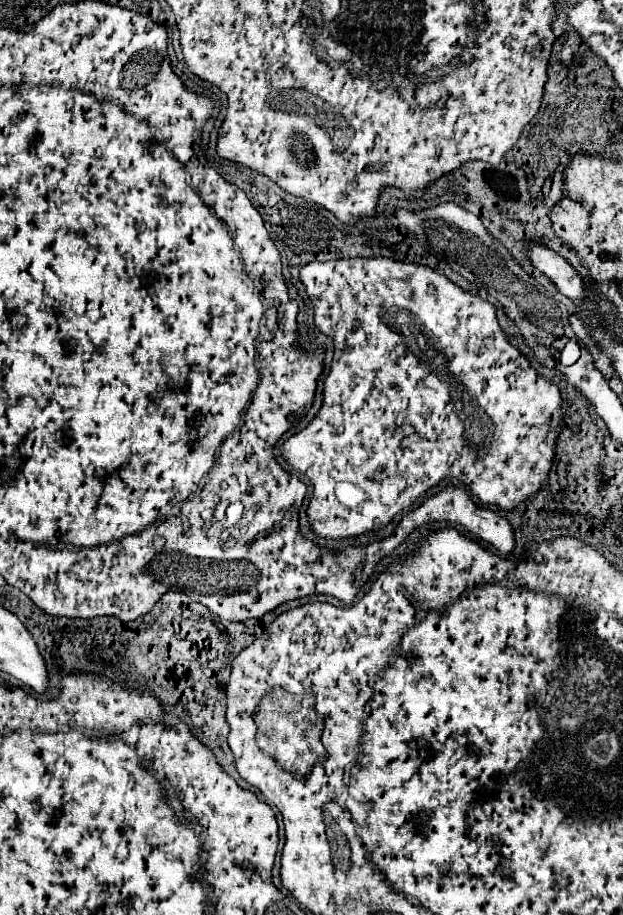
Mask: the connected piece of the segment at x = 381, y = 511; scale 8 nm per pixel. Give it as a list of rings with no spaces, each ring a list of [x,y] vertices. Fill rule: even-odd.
[[[352,257],[352,259],[334,259],[334,261],[328,261],[328,263],[308,263],[308,265],[304,265],[304,267],[300,269],[300,279],[302,279],[302,283],[304,283],[304,287],[306,287],[308,299],[310,299],[312,305],[314,305],[314,323],[316,323],[316,329],[318,329],[322,335],[334,339],[334,369],[330,369],[330,375],[326,377],[326,385],[324,385],[324,403],[322,403],[318,415],[308,423],[306,429],[302,429],[300,433],[292,435],[292,437],[280,447],[280,451],[282,451],[282,457],[284,457],[294,469],[298,469],[300,473],[304,473],[304,475],[308,477],[308,481],[312,483],[312,489],[314,489],[314,491],[312,491],[312,497],[310,497],[310,505],[308,505],[306,515],[308,515],[308,521],[310,521],[310,529],[312,529],[318,537],[340,541],[340,539],[348,539],[348,537],[354,537],[354,535],[368,533],[368,531],[376,525],[376,521],[380,521],[380,523],[390,523],[402,509],[412,507],[416,499],[420,499],[426,491],[430,491],[432,487],[436,487],[442,479],[456,479],[456,481],[460,481],[462,485],[466,485],[466,487],[472,491],[472,495],[474,495],[480,503],[484,503],[484,505],[498,505],[498,507],[504,509],[504,511],[514,511],[520,503],[528,501],[528,499],[530,499],[532,495],[536,495],[544,485],[548,485],[548,473],[550,473],[552,461],[554,461],[556,439],[558,439],[558,435],[560,435],[560,431],[562,431],[562,425],[564,425],[564,423],[562,423],[562,411],[560,411],[560,405],[562,405],[562,401],[560,401],[560,391],[558,391],[556,385],[552,385],[552,383],[548,383],[544,377],[540,377],[540,375],[530,367],[528,359],[526,359],[518,349],[514,349],[514,347],[510,345],[510,341],[506,339],[506,335],[502,333],[502,329],[500,329],[500,325],[498,325],[496,309],[494,309],[492,303],[488,303],[486,299],[480,299],[480,297],[476,297],[476,295],[470,295],[470,293],[462,291],[462,289],[460,289],[458,285],[454,285],[448,277],[436,273],[434,269],[430,269],[430,267],[426,267],[426,265],[396,261],[396,259],[390,259],[390,257]],[[456,383],[460,383],[466,391],[456,391]]]

